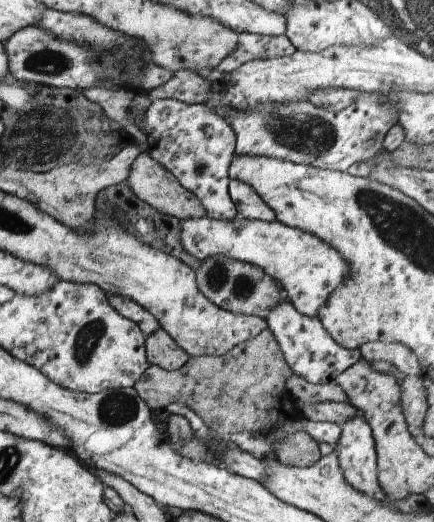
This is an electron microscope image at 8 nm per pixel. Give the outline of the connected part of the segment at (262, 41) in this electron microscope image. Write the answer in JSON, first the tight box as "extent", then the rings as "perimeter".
{"extent":[217,32,296,73],"perimeter":[[[250,32],[241,33],[236,51],[231,53],[217,68],[219,72],[230,73],[247,61],[291,56],[295,51],[296,48],[285,34],[269,36]]]}

